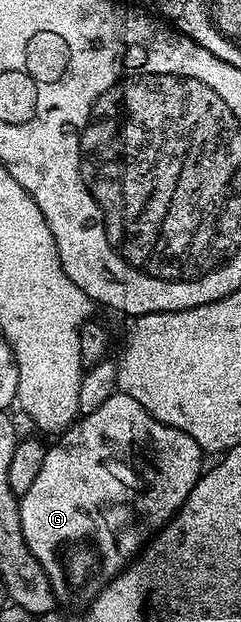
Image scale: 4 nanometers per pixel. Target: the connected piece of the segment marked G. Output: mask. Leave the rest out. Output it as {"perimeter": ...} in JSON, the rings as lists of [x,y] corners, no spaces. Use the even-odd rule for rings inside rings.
{"perimeter":[[[114,391],[112,398],[108,398],[92,414],[75,419],[74,423],[57,437],[53,445],[47,447],[44,454],[44,466],[40,466],[40,475],[32,482],[28,494],[20,497],[18,515],[16,517],[18,526],[22,530],[22,537],[26,543],[26,549],[34,556],[34,560],[42,568],[42,573],[48,578],[50,590],[54,594],[55,601],[61,604],[89,605],[90,601],[118,576],[123,568],[137,557],[138,553],[150,543],[152,537],[162,531],[164,525],[170,523],[174,516],[184,506],[188,494],[192,494],[192,486],[196,486],[198,479],[204,471],[204,453],[202,448],[184,434],[184,430],[176,430],[167,424],[161,424],[144,406],[140,406],[137,396],[129,396],[127,392]]]}

